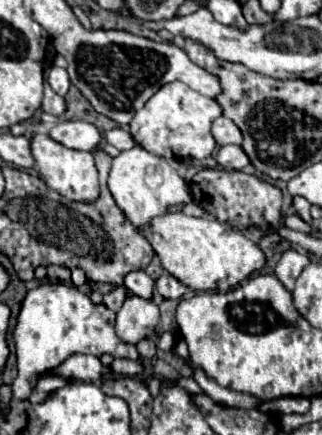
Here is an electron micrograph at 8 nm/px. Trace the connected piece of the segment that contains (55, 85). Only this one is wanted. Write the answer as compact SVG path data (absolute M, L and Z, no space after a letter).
M52 67L50 73L48 73L48 85L50 85L58 95L64 97L64 95L68 93L68 87L70 87L70 79L68 79L66 69Z

